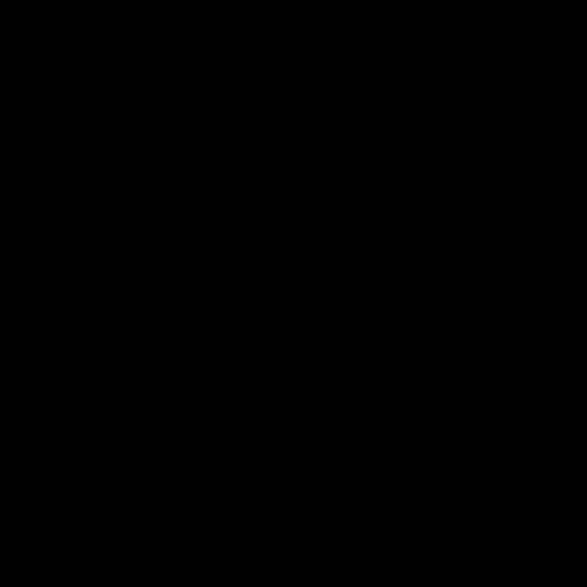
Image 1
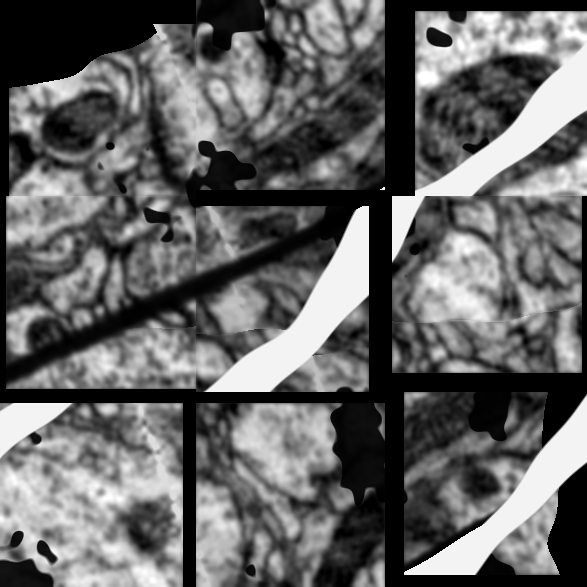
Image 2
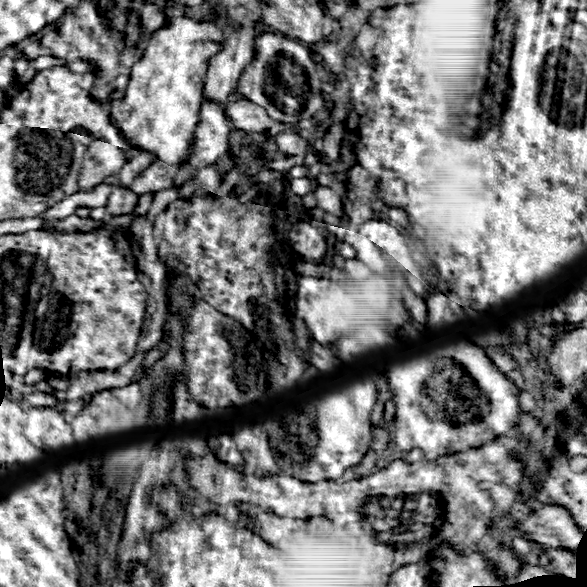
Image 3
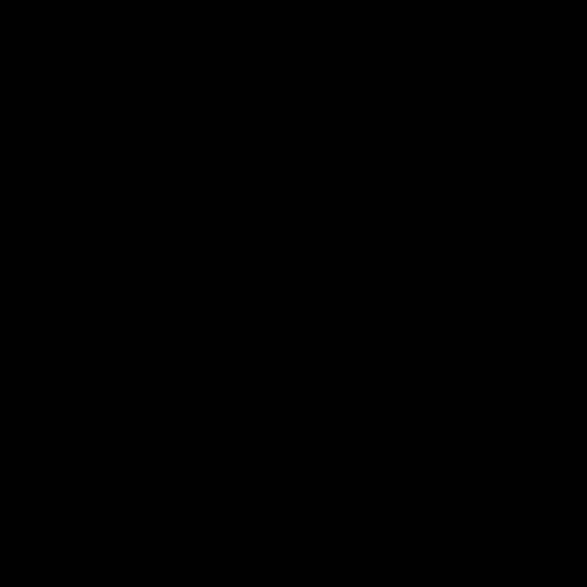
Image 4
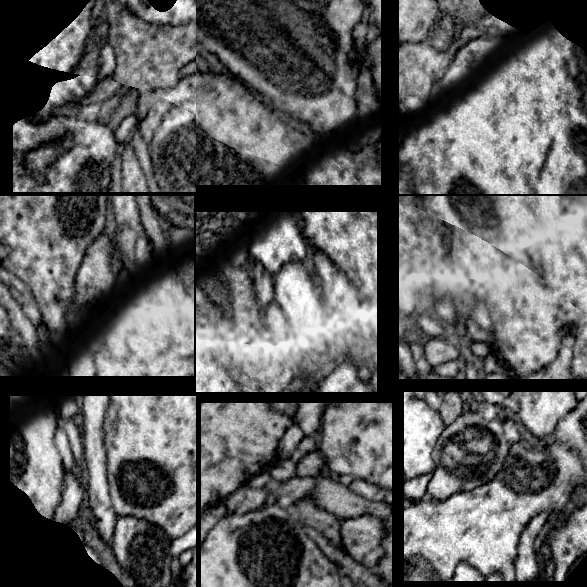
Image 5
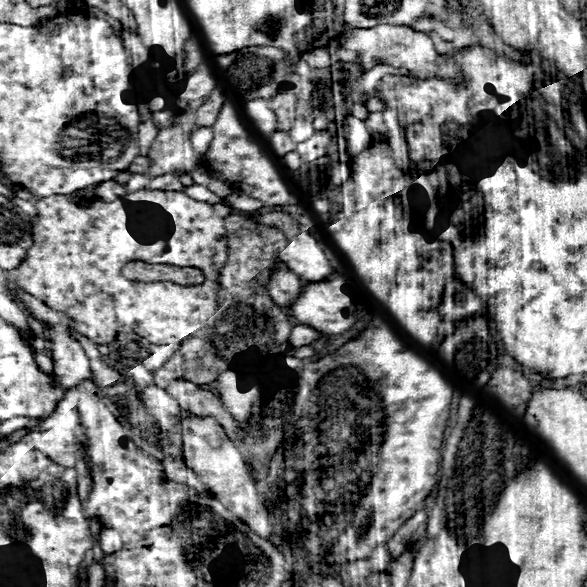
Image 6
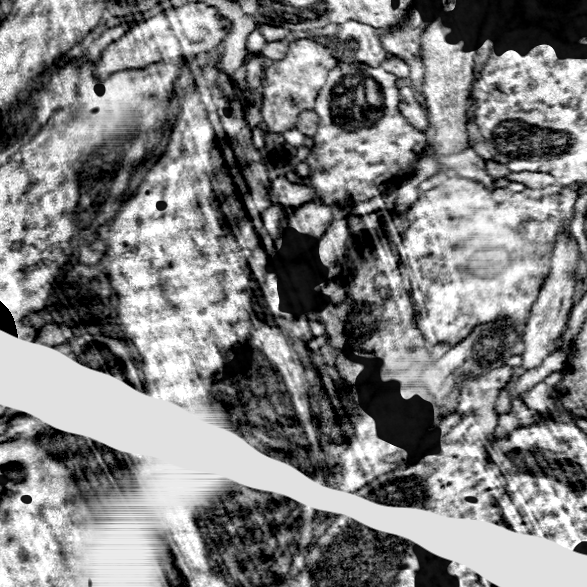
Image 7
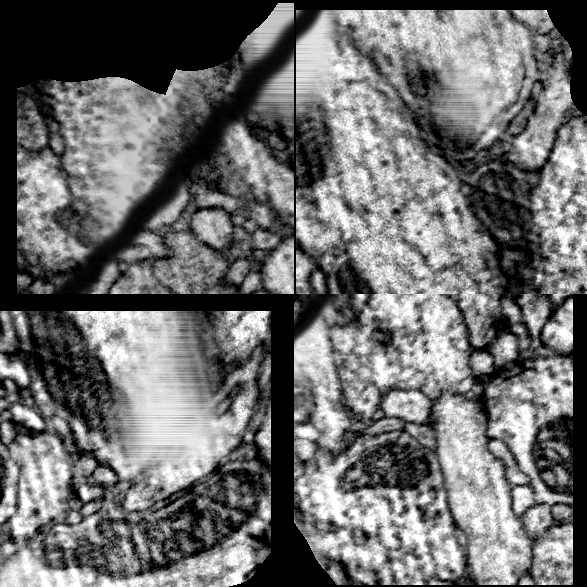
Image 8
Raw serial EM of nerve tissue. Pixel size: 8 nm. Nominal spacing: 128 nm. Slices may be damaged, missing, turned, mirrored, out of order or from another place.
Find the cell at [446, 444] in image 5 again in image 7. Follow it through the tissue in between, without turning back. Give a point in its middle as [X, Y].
[356, 43]

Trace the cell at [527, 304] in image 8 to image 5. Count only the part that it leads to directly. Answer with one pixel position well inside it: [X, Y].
[263, 293]

